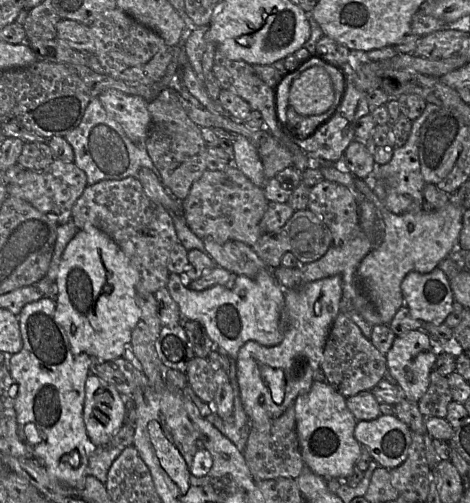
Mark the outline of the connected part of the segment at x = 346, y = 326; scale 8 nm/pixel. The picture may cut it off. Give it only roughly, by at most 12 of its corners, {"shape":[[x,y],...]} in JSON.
{"shape":[[345,314],[323,352],[326,382],[350,397],[388,372],[386,356]]}

